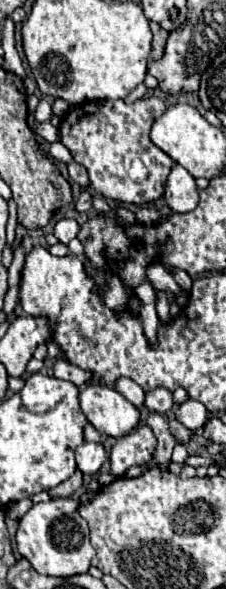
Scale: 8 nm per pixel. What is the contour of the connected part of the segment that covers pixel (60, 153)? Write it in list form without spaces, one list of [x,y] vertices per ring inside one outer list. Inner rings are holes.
[[[59,140],[51,144],[49,154],[51,154],[51,158],[53,158],[53,160],[57,160],[57,162],[63,162],[63,164],[71,164],[71,162],[73,162],[71,152],[69,152],[69,150],[59,142]]]

